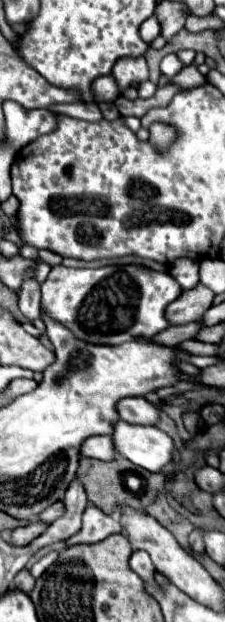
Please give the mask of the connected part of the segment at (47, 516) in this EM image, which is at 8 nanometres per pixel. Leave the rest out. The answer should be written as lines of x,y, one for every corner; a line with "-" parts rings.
57,500
55,504
51,504
49,508
45,508
39,516
37,516
37,520
41,520
41,522
53,522
53,520
57,520
59,516
63,516
63,500

